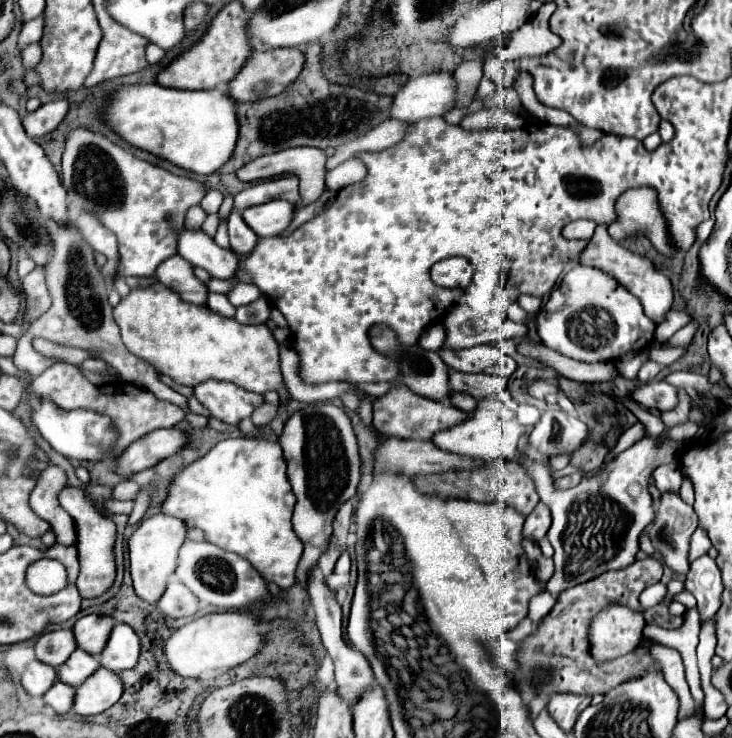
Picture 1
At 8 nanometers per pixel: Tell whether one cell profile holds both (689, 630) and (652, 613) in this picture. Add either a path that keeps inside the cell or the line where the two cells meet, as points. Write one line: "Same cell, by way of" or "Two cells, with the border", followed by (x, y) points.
Two cells, with the border (646, 623), (658, 624), (659, 626), (668, 629), (673, 629), (681, 626), (681, 624), (683, 623), (682, 616)

